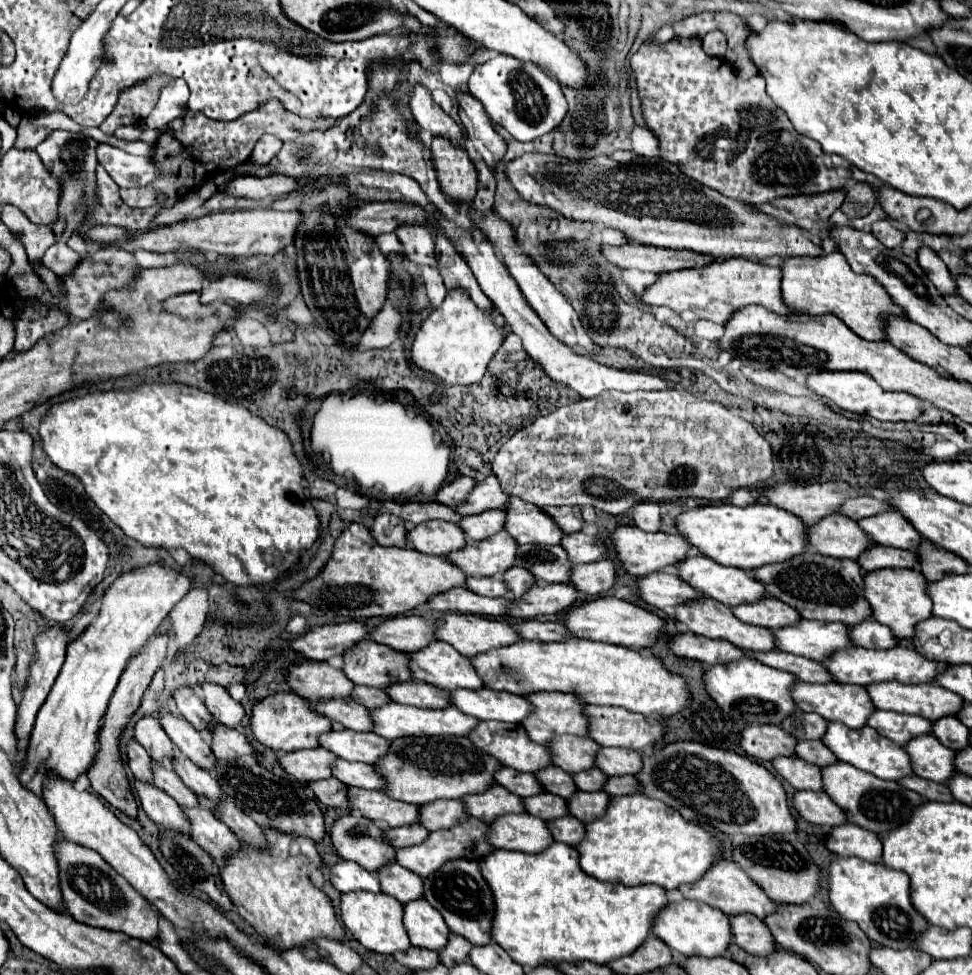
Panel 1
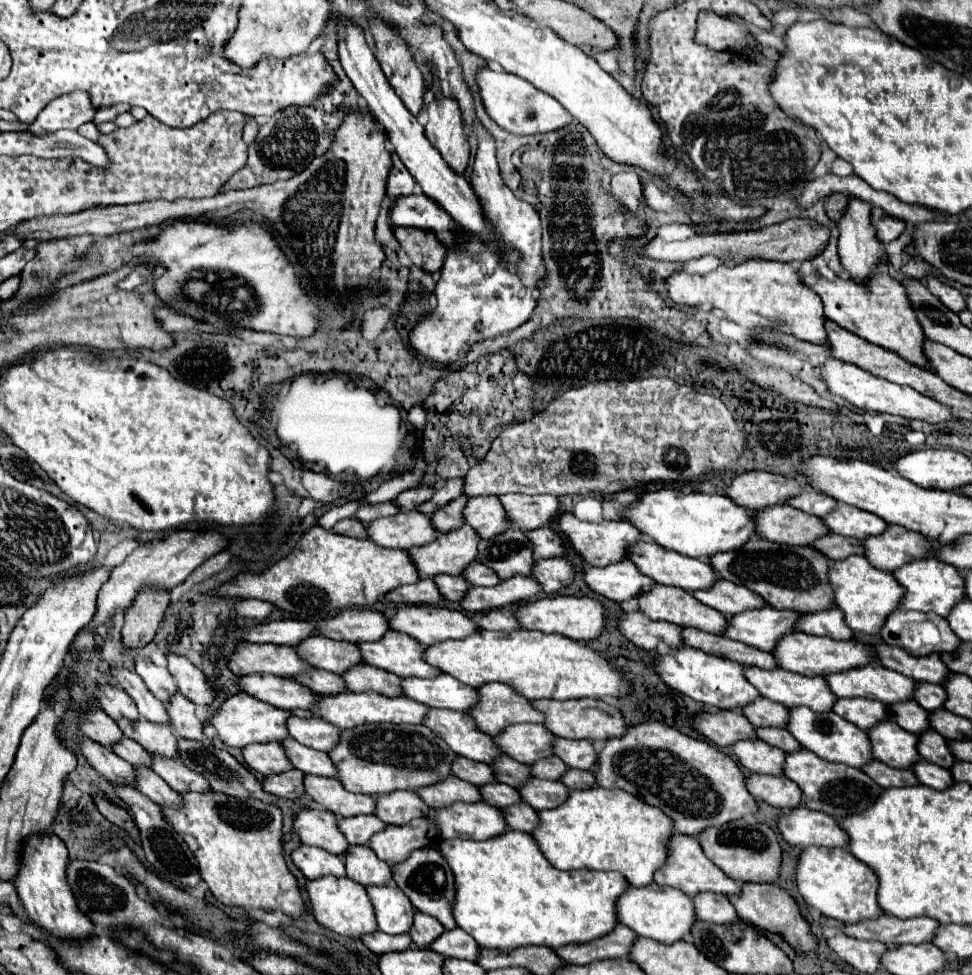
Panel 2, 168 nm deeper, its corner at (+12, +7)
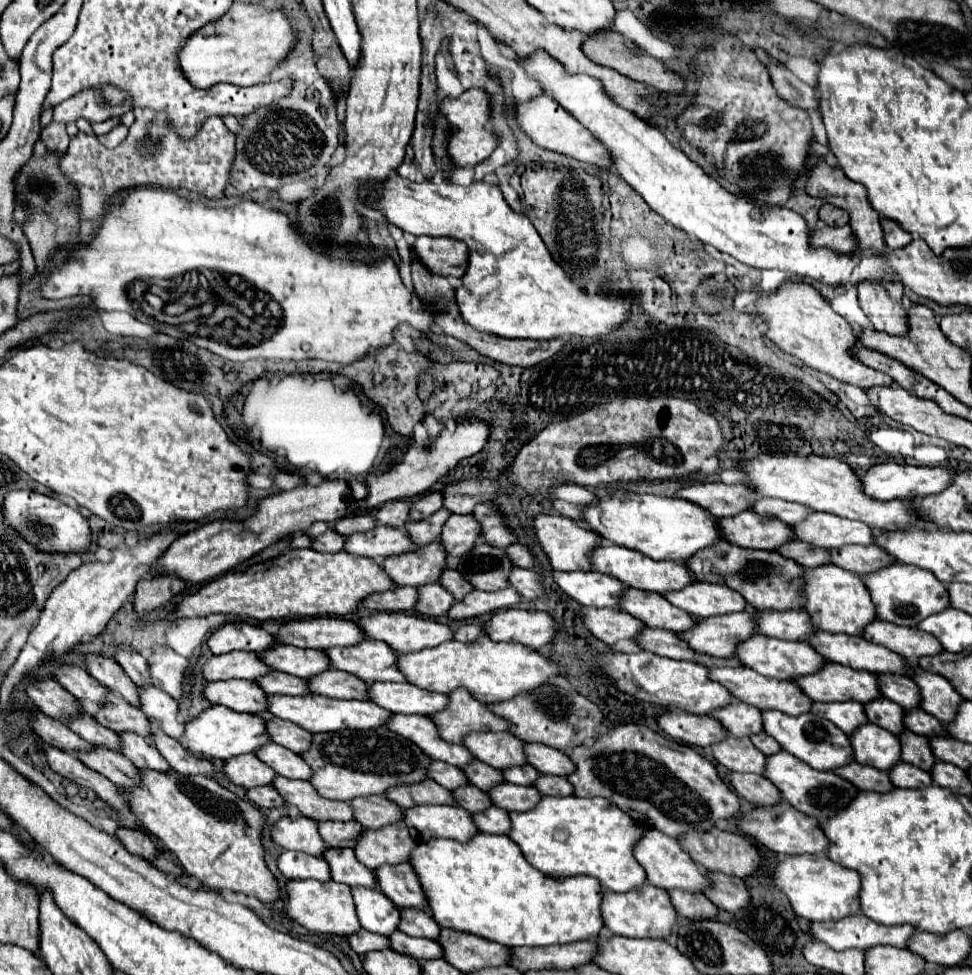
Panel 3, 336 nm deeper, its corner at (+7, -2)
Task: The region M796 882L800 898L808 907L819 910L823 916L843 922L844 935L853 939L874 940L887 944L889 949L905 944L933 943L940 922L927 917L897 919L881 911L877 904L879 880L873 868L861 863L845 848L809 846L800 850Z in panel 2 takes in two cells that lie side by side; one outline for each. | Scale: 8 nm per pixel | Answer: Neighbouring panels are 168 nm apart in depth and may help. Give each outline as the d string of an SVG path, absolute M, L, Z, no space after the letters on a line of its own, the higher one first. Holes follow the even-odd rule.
M817 846L803 848L799 853L795 879L800 898L808 907L819 910L824 917L835 918L845 925L883 916L877 904L879 880L876 872L856 859L849 849Z
M883 913L875 920L861 920L856 924L845 924L844 935L853 939L874 940L887 944L889 949L905 944L933 943L940 922L927 917L897 919Z

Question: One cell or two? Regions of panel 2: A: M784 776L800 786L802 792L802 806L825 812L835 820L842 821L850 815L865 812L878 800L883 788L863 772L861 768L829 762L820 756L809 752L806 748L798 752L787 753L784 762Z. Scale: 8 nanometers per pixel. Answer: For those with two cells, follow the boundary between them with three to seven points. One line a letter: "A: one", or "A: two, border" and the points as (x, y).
A: one

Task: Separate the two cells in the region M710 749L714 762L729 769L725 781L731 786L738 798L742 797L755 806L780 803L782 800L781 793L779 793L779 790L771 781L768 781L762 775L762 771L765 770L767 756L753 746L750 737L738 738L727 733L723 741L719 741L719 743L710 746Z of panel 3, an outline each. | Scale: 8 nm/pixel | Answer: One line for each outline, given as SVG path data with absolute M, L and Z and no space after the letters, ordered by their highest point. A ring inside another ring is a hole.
M726 734L723 741L710 746L714 762L729 769L729 771L742 773L762 774L765 770L765 756L753 746L750 737L734 737Z
M729 771L725 781L738 798L742 797L755 806L774 805L782 800L777 787L762 774Z

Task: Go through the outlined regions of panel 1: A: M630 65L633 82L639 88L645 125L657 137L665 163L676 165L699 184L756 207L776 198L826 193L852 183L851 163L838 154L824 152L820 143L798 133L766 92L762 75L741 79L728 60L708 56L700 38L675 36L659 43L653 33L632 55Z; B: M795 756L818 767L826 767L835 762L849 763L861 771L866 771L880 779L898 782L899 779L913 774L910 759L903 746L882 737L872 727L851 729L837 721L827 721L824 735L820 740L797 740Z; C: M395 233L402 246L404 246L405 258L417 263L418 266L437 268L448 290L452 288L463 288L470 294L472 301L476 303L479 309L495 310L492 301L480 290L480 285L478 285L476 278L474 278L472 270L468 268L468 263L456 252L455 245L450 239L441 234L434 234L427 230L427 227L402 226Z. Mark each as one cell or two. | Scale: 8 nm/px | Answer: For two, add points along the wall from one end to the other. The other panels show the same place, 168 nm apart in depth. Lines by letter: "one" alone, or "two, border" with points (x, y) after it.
A: one
B: two, border (818, 740), (831, 752), (837, 761)
C: two, border (435, 234), (434, 248), (437, 267)

